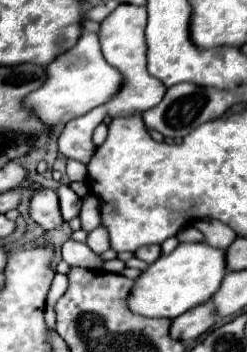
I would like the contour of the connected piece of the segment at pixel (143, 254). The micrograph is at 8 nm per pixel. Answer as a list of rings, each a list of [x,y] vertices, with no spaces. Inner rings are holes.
[[[149,244],[149,246],[141,246],[139,250],[135,250],[135,256],[139,260],[145,260],[147,264],[151,264],[159,258],[159,252],[161,252],[161,248],[157,244]]]

